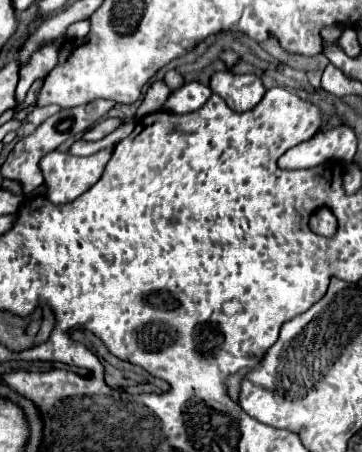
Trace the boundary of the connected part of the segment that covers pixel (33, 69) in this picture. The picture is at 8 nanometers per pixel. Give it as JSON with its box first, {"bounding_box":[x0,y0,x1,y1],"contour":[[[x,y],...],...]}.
{"bounding_box":[16,40,62,106],"contour":[[[62,40],[52,44],[52,46],[44,46],[44,50],[38,50],[28,66],[20,68],[20,82],[16,88],[16,106],[20,106],[26,98],[28,88],[32,86],[32,82],[36,78],[44,78],[56,64],[56,56],[58,56],[58,48],[62,46]]]}

